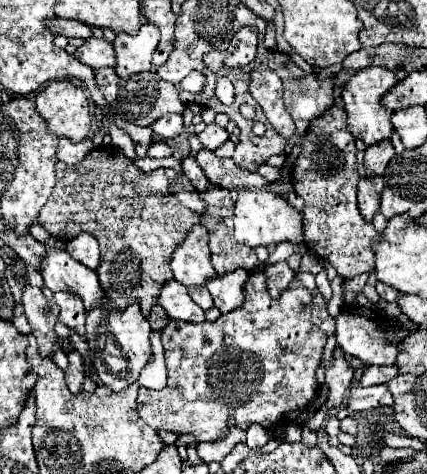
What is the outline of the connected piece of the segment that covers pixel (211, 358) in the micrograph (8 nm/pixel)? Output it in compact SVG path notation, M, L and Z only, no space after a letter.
M252 273L244 285L244 303L218 321L186 323L170 321L162 331L168 382L162 391L140 387L138 413L152 429L168 429L178 435L194 435L196 441L218 441L230 433L230 421L238 429L248 429L252 423L270 427L282 419L286 411L304 409L318 391L316 369L322 359L326 335L310 319L310 295L296 279L282 291L280 299L272 299L266 289L264 273Z

